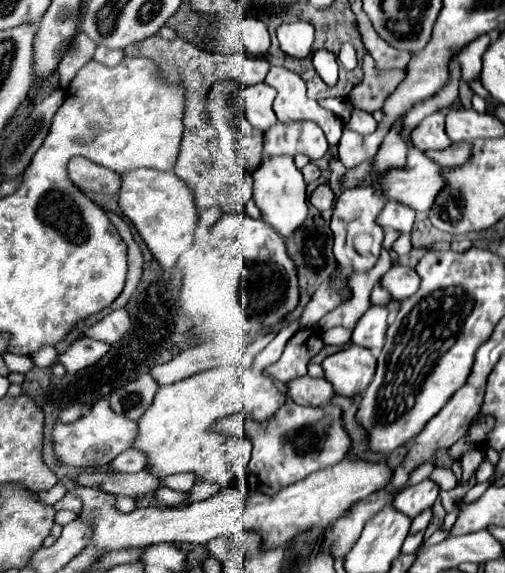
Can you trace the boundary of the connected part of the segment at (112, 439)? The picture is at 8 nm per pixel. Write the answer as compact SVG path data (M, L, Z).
M100 399L92 405L88 415L82 415L74 423L62 423L56 421L52 429L52 441L54 441L54 453L56 459L62 465L70 465L76 469L86 467L102 467L108 465L116 455L132 447L132 441L136 437L136 423L128 417L122 417L118 413L112 413L106 399Z

